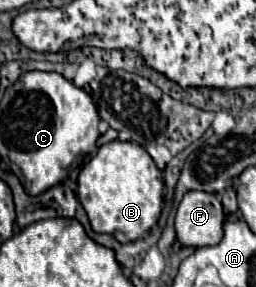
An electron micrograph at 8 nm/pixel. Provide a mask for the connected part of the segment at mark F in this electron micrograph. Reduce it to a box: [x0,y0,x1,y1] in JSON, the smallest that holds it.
[174,191,224,245]

